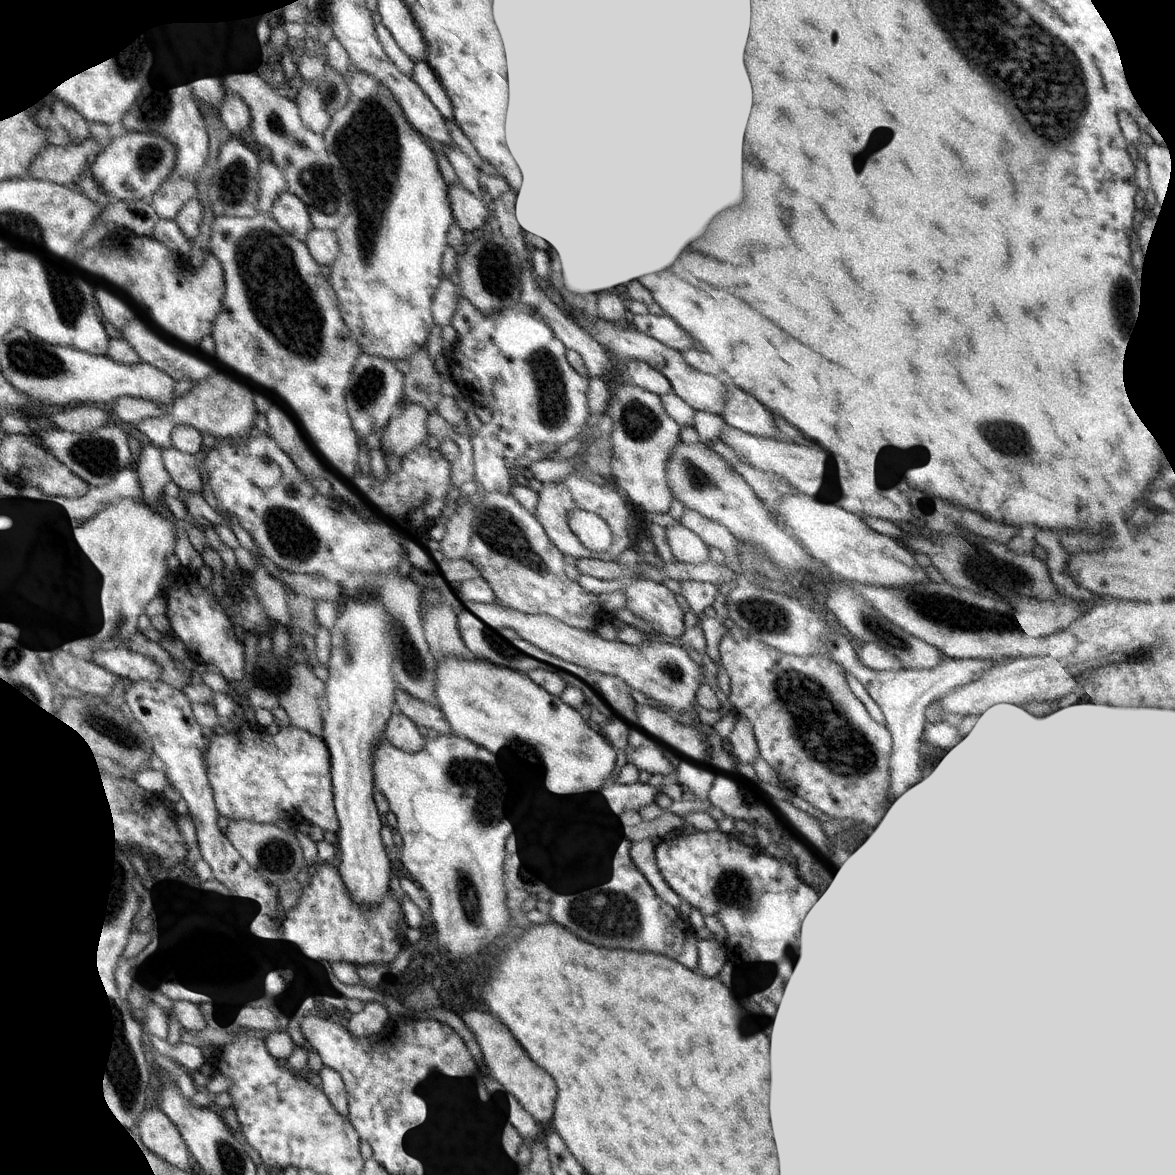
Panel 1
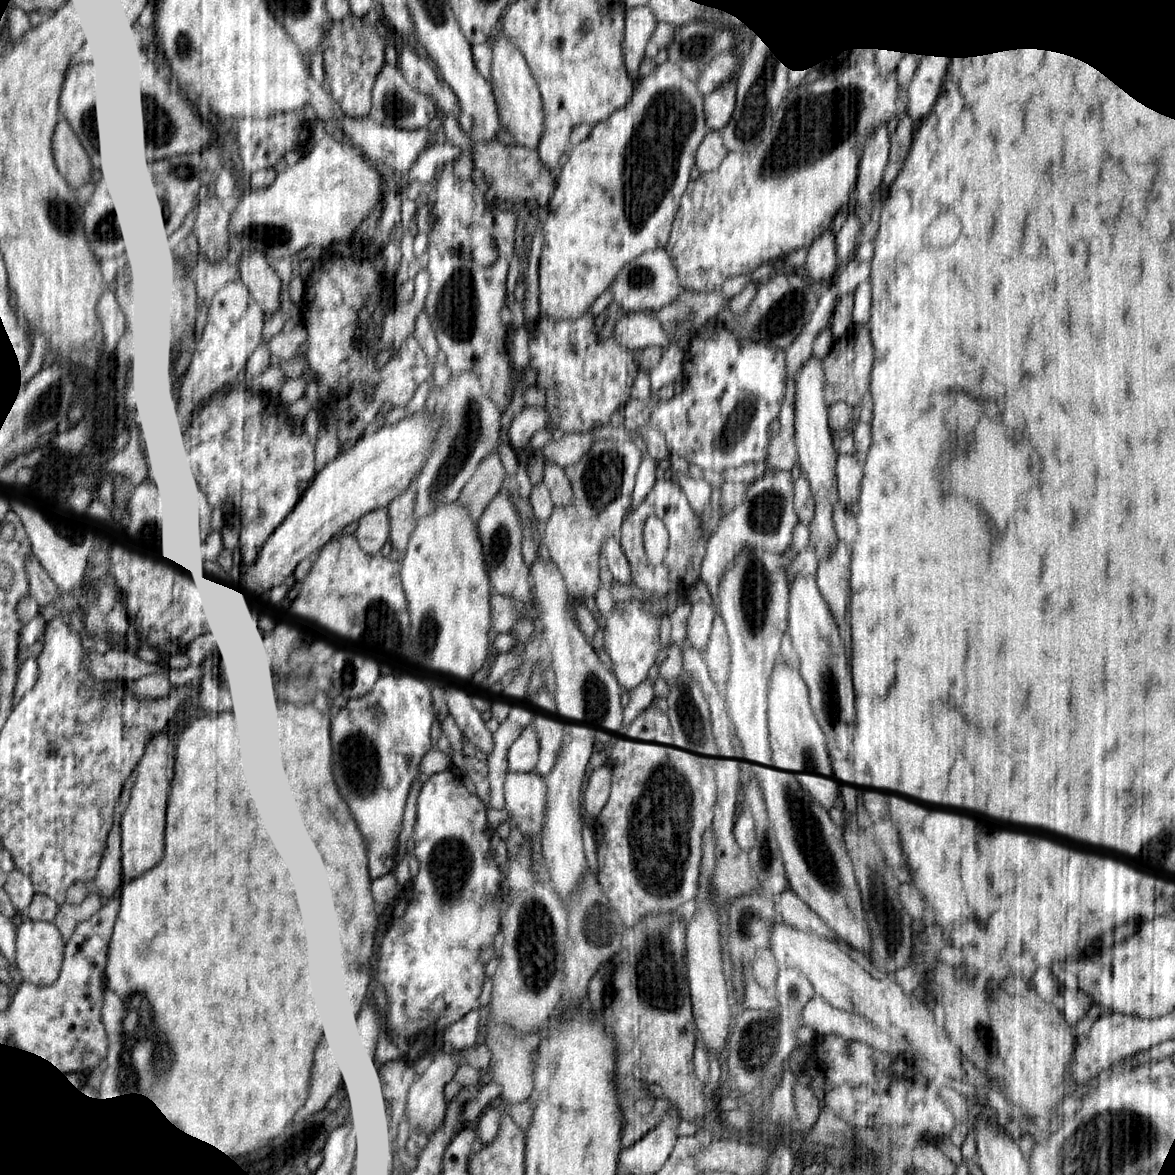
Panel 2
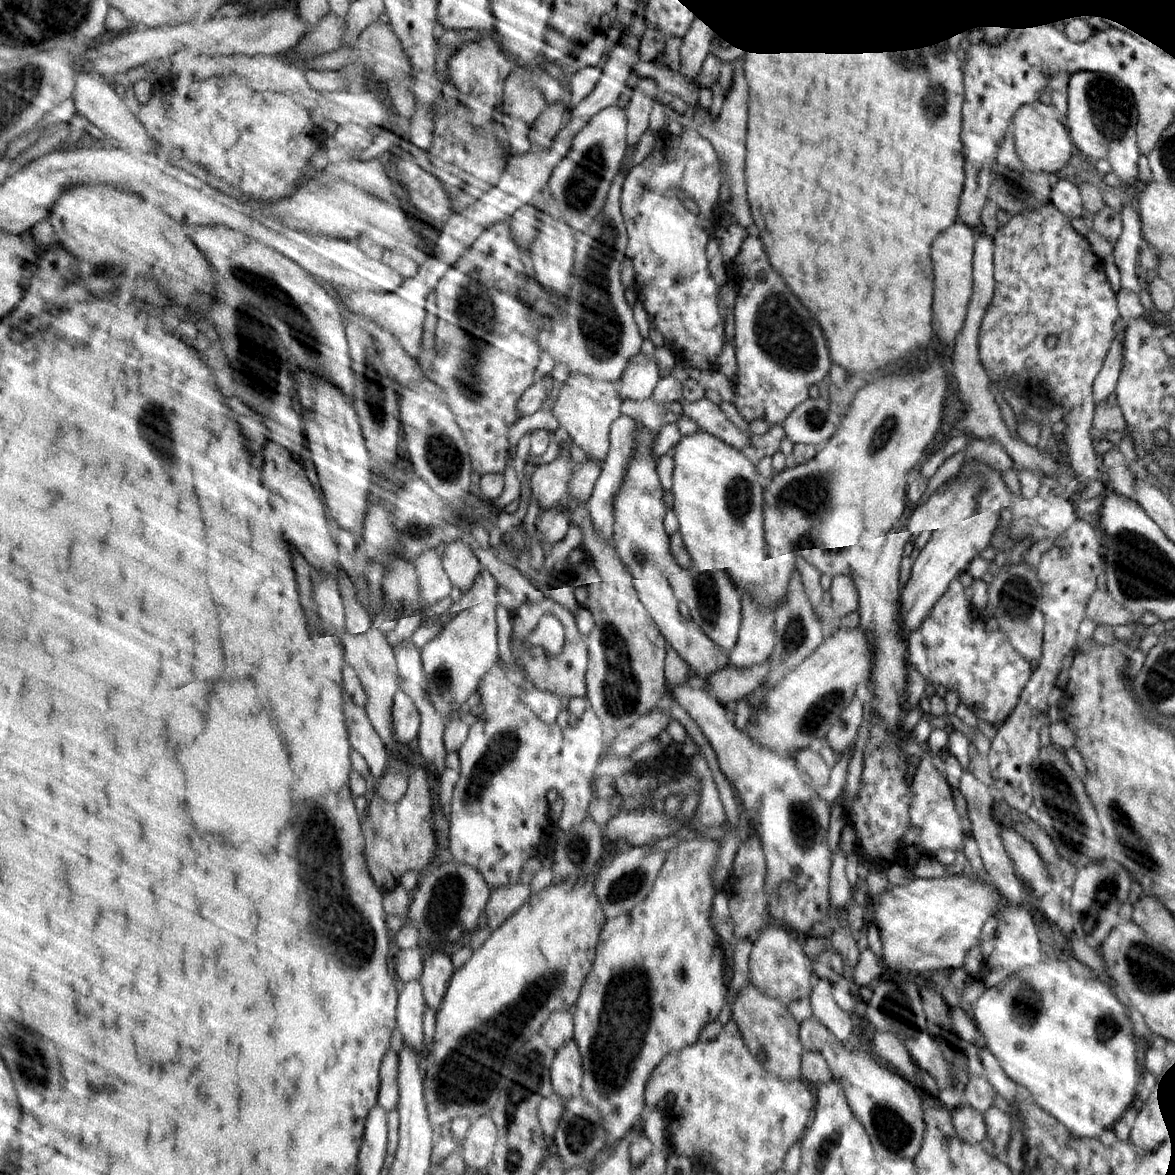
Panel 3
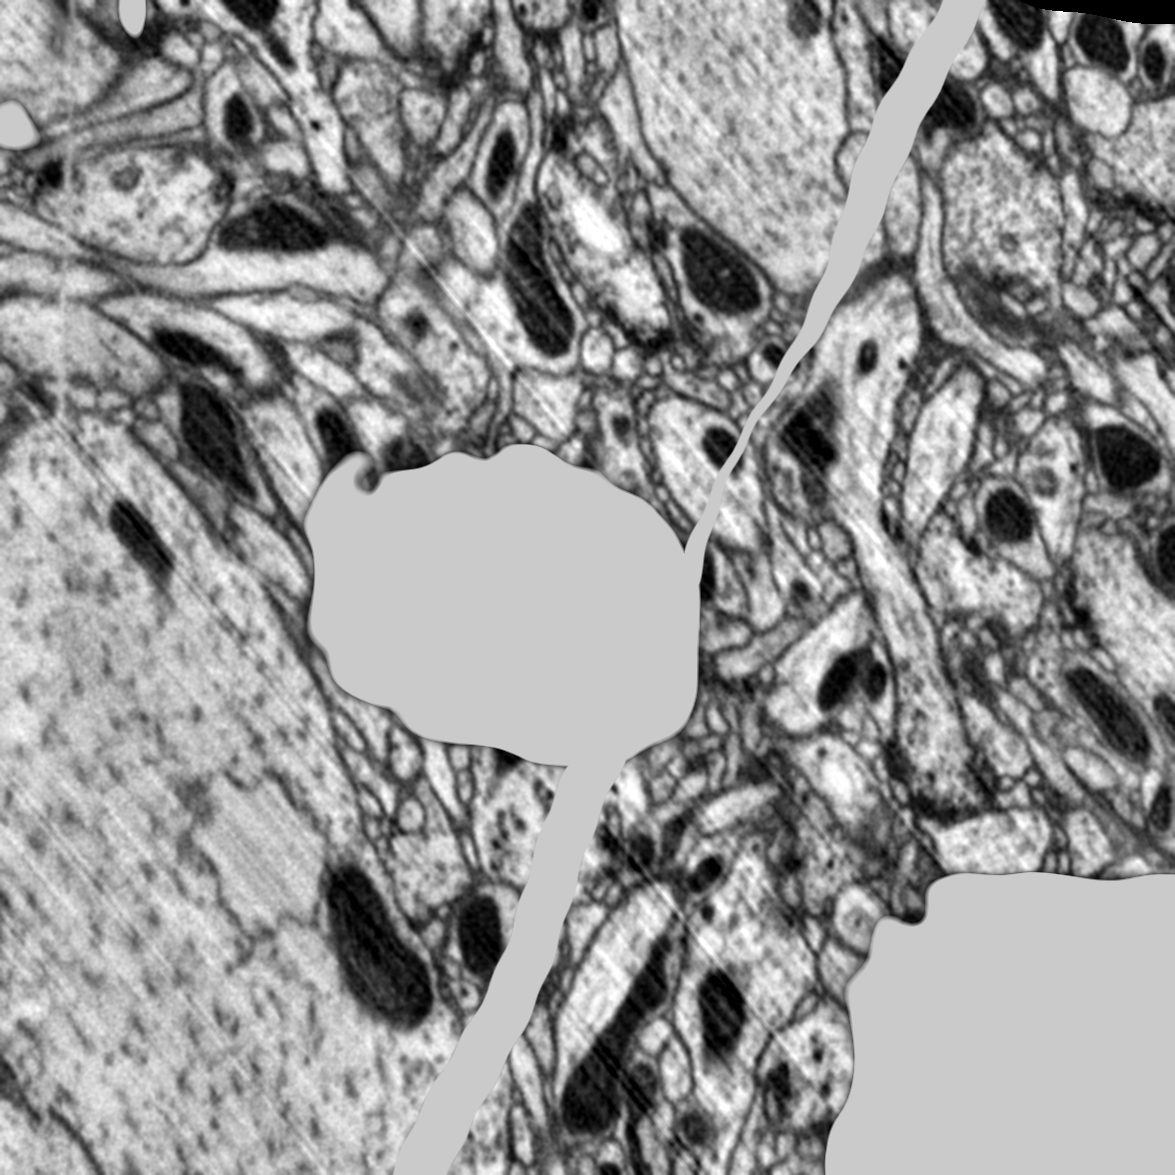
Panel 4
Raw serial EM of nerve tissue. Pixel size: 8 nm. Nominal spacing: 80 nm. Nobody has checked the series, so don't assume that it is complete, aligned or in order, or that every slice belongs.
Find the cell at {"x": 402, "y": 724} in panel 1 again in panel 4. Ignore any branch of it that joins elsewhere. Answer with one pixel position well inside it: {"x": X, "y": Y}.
{"x": 836, "y": 545}

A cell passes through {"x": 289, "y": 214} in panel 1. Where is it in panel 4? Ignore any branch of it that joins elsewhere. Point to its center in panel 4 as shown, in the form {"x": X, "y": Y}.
{"x": 675, "y": 1073}

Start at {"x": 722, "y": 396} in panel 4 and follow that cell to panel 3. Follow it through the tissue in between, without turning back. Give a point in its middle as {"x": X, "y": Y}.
{"x": 707, "y": 414}

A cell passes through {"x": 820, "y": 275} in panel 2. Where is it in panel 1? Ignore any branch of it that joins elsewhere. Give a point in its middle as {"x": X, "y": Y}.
{"x": 469, "y": 213}

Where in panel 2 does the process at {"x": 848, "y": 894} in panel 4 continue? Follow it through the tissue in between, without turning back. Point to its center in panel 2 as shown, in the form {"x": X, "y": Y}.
{"x": 516, "y": 174}

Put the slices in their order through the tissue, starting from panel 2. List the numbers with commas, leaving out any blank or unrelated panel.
2, 1, 3, 4

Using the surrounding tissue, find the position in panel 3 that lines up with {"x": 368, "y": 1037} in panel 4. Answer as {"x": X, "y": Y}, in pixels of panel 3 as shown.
{"x": 305, "y": 986}

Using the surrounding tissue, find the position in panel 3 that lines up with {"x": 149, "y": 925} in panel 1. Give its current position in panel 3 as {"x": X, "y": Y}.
{"x": 1159, "y": 629}

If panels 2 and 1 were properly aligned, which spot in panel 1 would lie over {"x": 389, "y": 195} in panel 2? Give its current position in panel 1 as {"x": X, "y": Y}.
{"x": 158, "y": 516}

